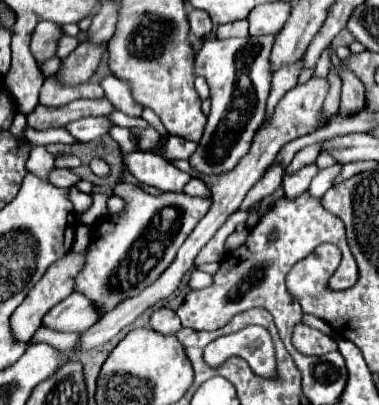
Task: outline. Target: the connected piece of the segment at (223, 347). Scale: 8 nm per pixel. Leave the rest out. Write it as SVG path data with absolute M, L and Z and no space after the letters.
M245 327L205 347L205 363L209 367L219 367L235 355L243 357L257 375L271 377L275 373L275 349L265 327Z

